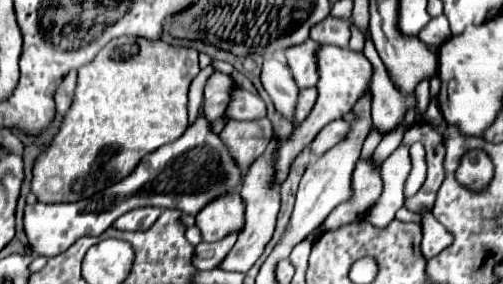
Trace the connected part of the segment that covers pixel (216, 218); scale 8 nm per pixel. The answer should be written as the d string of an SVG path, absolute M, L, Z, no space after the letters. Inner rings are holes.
M229 191L215 197L195 215L195 221L195 225L201 229L203 241L217 241L229 231L243 229L245 207L241 195L237 191Z

